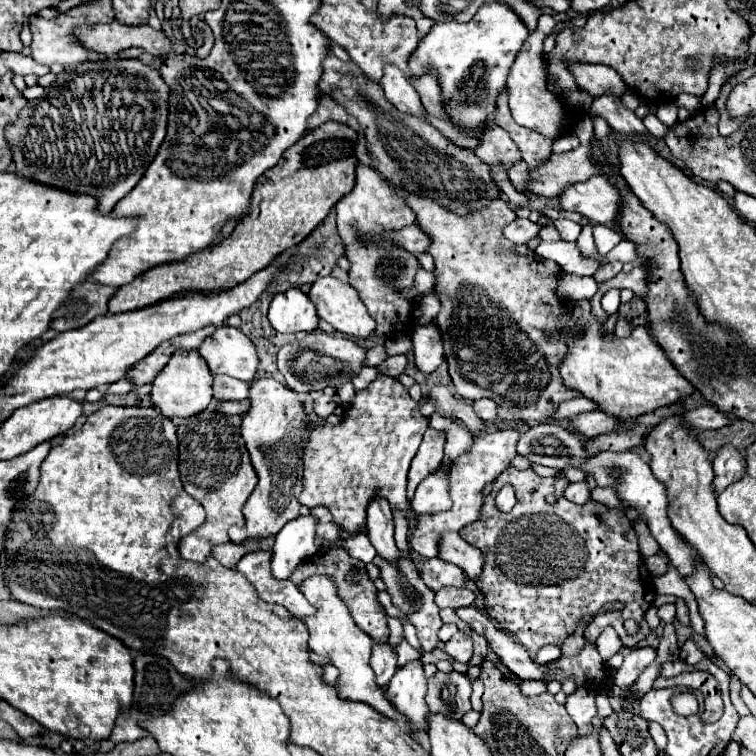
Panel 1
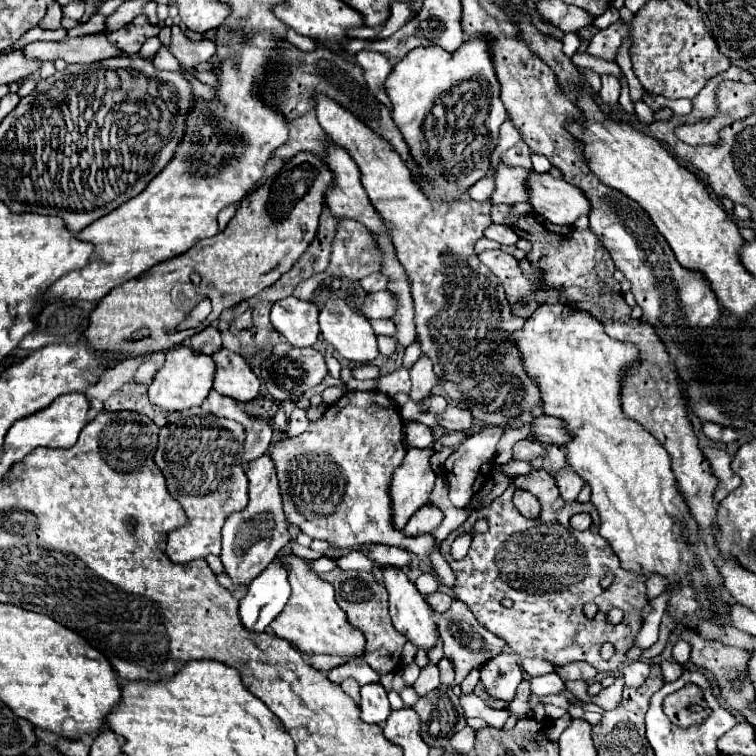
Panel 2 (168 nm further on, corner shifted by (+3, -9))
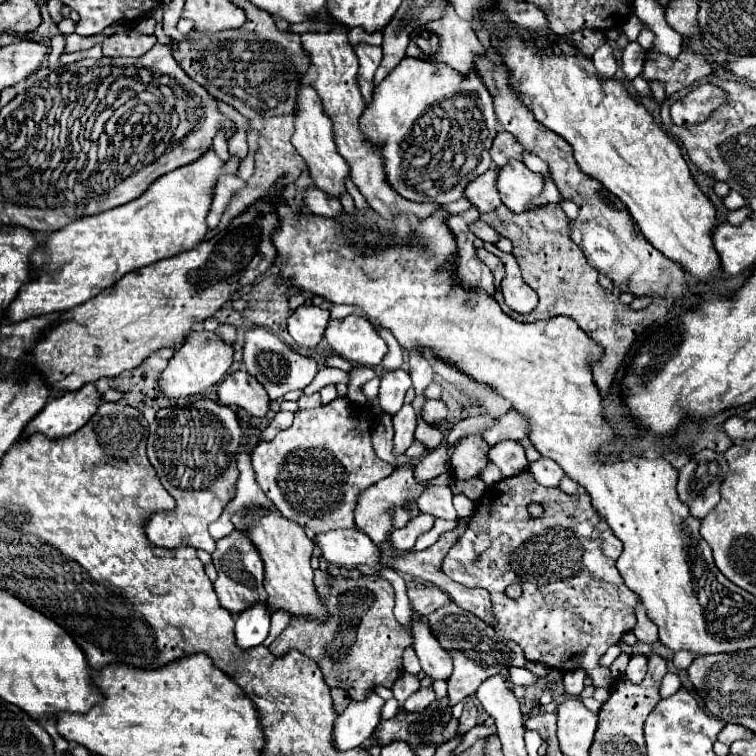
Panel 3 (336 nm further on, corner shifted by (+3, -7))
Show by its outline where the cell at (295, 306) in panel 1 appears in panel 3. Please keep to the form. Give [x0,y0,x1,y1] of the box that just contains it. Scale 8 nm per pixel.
[288,305,330,347]

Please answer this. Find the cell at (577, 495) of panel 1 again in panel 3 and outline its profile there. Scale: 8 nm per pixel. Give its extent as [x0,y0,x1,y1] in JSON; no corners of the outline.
[528,457,564,487]

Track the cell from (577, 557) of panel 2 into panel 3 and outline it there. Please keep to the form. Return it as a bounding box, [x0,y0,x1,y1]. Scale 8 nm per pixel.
[442,471,640,687]

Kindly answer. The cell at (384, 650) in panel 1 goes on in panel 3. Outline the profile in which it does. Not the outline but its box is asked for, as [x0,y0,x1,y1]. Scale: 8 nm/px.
[334,693,384,751]

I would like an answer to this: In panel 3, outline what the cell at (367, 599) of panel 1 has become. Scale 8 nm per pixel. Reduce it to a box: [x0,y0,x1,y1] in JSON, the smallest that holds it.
[268,571,412,701]

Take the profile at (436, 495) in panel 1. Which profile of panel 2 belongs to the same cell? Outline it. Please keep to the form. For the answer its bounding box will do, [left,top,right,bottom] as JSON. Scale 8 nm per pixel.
[404,503,444,535]

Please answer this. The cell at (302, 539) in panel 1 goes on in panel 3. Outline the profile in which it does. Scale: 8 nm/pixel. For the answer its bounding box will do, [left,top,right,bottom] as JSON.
[236,605,270,649]

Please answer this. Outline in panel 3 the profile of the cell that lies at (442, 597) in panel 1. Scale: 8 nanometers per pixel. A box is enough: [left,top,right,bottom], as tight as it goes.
[408,587,448,617]

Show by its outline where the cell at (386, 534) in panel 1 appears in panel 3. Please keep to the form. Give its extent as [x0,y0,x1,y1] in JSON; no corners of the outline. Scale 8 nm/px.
[412,613,452,681]

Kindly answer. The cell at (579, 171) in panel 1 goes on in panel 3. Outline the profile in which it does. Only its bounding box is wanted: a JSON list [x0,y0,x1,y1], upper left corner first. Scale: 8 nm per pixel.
[464,169,502,211]

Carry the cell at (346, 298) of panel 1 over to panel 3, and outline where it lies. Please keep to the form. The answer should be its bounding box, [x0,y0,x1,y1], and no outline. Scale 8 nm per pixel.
[326,315,388,367]

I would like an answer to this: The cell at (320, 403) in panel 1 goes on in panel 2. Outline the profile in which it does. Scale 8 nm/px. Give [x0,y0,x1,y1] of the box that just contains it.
[286,409,308,437]

